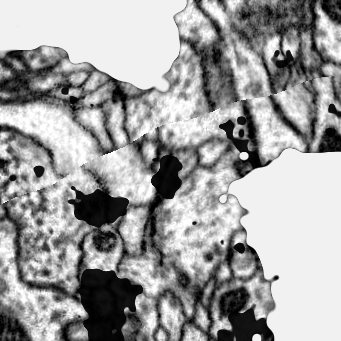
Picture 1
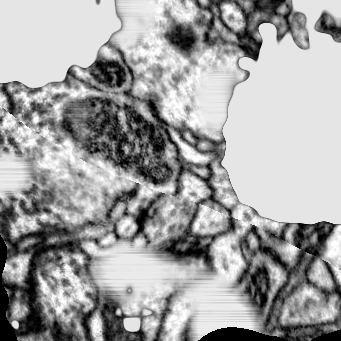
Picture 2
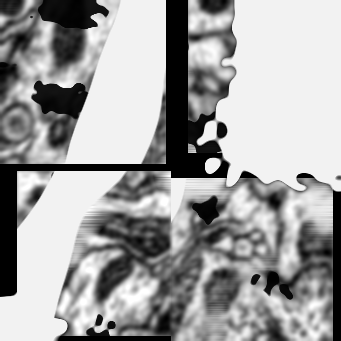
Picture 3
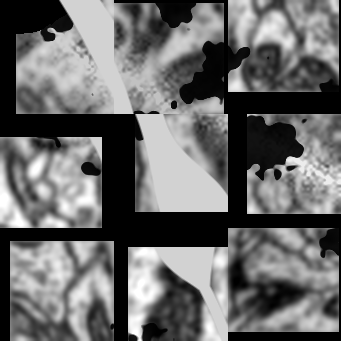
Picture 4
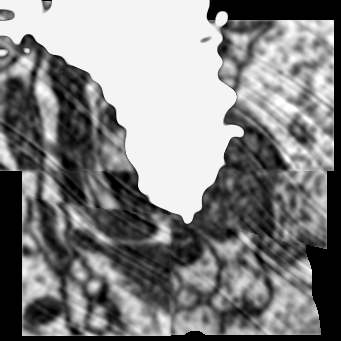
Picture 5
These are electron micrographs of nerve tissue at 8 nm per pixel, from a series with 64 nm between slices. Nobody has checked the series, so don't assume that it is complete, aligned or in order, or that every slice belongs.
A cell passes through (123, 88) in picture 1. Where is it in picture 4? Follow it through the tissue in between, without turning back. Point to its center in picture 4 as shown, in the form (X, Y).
(266, 263)

